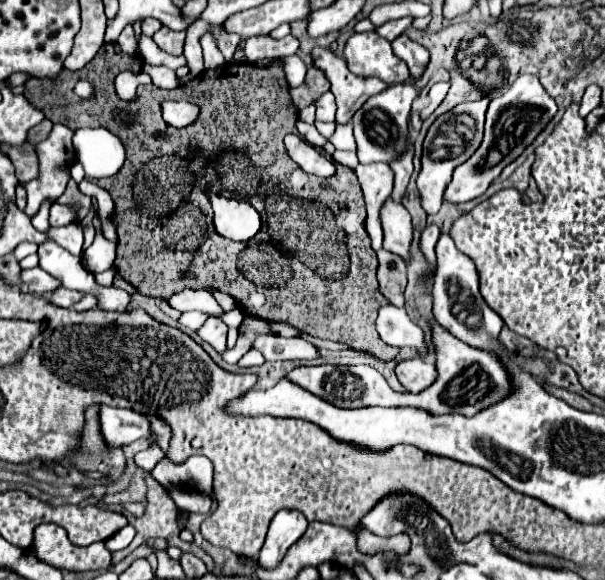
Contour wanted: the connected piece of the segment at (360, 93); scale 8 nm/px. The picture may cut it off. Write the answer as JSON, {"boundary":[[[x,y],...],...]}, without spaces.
{"boundary":[[[316,48],[314,50],[314,66],[322,68],[332,84],[330,92],[336,96],[336,122],[348,124],[354,112],[374,94],[384,92],[390,84],[378,78],[364,78],[356,76],[348,70],[346,62],[334,56],[330,50]]]}

